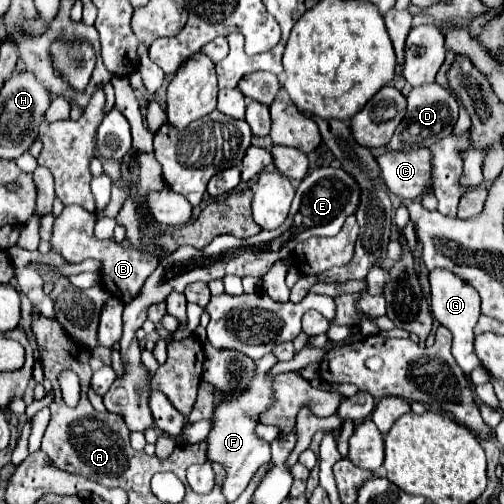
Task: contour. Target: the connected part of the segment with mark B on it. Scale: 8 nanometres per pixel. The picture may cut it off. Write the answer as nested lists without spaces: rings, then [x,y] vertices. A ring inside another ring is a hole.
[[[67,205],[63,209],[63,213],[55,219],[51,247],[57,249],[65,257],[67,263],[79,263],[83,259],[101,261],[101,283],[103,283],[105,291],[117,295],[121,299],[121,303],[127,305],[135,297],[135,293],[139,293],[145,277],[149,277],[157,269],[159,259],[151,253],[137,251],[133,247],[117,243],[113,237],[97,239],[95,237],[95,223],[97,223],[95,213],[91,213],[79,205]]]

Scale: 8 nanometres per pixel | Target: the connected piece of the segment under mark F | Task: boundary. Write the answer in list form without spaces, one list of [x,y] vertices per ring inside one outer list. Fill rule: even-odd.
[[[273,353],[255,361],[255,383],[251,383],[249,391],[235,399],[221,399],[215,407],[215,425],[207,437],[207,457],[209,461],[219,461],[227,469],[227,479],[223,483],[223,495],[229,503],[233,503],[247,487],[255,471],[271,459],[269,443],[255,437],[255,427],[259,425],[259,413],[271,405],[271,379],[267,379],[267,371],[277,363]]]

